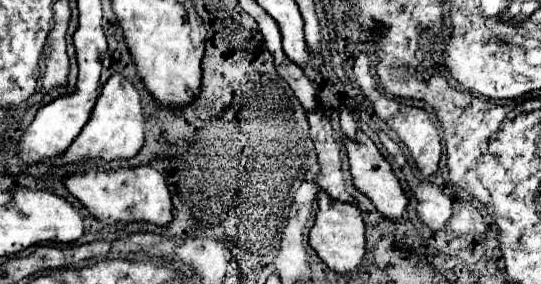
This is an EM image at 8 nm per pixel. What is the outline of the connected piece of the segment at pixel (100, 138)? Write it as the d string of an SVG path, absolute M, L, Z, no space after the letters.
M114 74L104 84L90 122L70 144L70 148L62 156L52 160L52 166L76 164L76 162L84 162L86 158L98 158L104 162L126 160L138 154L142 142L144 142L144 116L142 116L140 96L128 78L124 78L122 74Z

